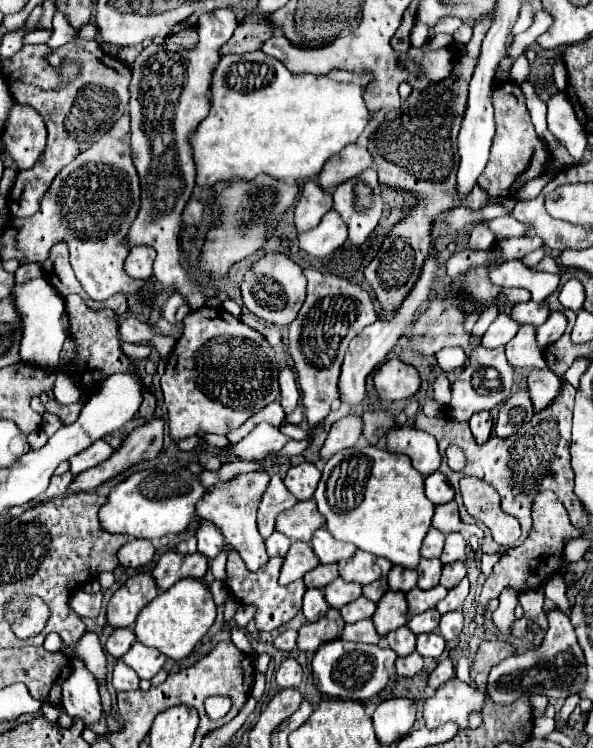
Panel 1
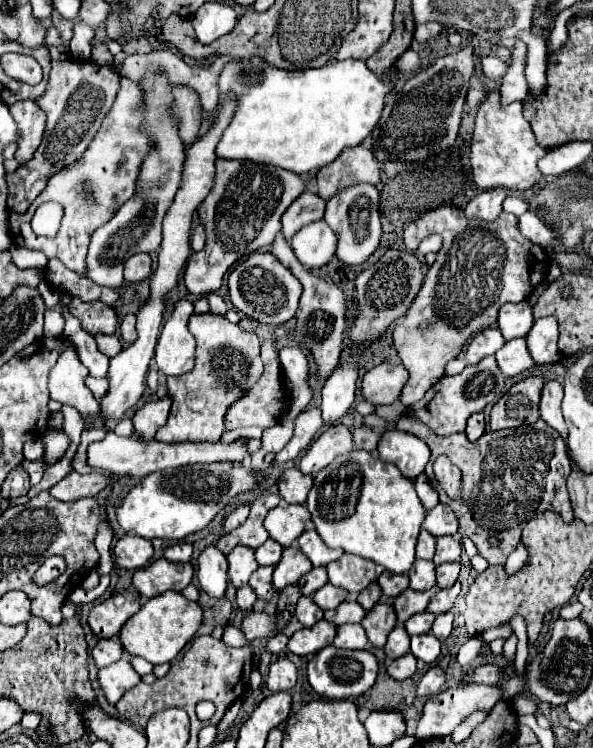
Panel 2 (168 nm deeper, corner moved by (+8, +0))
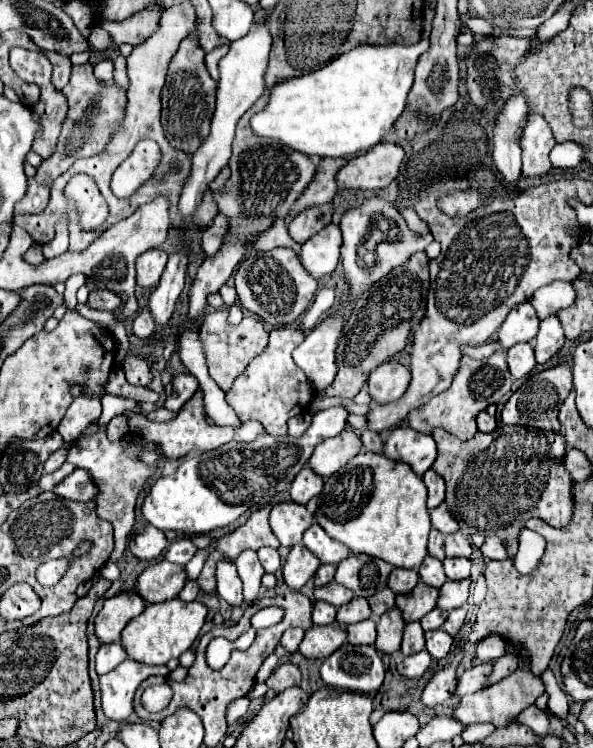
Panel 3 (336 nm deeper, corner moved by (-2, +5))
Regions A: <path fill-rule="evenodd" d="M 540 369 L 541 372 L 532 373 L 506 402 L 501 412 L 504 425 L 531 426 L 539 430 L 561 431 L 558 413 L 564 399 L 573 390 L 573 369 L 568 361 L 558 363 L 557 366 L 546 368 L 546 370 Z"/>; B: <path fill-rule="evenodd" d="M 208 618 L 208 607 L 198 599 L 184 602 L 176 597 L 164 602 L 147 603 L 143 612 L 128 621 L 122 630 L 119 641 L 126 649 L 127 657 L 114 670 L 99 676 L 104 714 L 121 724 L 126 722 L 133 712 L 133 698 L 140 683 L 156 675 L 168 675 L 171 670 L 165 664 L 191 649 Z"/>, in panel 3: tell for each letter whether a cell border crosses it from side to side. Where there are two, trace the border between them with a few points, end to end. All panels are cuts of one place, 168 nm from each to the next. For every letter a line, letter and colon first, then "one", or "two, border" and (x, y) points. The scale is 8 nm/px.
A: one
B: two, border (127, 657), (130, 656), (136, 661), (144, 663), (164, 665)

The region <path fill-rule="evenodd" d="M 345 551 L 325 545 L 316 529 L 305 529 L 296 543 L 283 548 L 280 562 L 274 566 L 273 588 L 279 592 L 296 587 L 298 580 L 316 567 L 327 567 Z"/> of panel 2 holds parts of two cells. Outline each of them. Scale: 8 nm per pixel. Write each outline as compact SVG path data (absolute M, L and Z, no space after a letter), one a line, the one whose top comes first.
M305 529L295 544L299 546L302 554L310 559L313 568L327 567L329 563L337 561L345 553L343 549L332 549L325 545L316 529Z
M296 544L283 548L280 562L274 566L273 588L279 592L286 588L296 587L298 580L313 569L310 559L302 554Z

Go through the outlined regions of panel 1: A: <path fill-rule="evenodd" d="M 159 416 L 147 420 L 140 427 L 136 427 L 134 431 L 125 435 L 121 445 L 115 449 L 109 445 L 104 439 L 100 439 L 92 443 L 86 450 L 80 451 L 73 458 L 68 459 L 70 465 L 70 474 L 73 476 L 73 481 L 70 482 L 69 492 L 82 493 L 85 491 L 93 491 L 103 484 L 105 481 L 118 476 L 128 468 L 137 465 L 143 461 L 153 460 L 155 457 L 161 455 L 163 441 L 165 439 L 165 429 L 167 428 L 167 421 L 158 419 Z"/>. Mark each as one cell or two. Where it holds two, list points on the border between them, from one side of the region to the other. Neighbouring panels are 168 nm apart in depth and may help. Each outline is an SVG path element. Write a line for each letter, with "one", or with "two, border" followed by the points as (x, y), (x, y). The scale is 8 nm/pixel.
A: two, border (115, 449), (108, 458), (105, 458), (96, 466), (82, 470), (73, 476)

